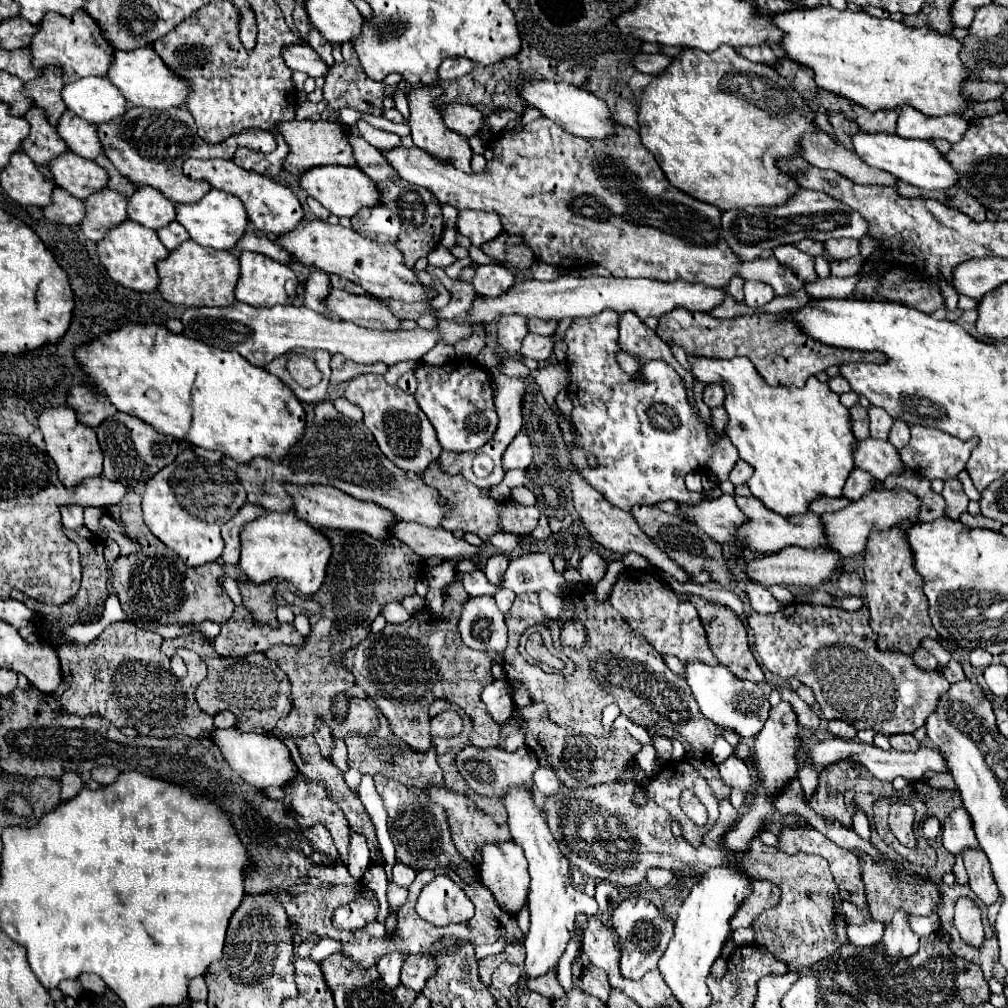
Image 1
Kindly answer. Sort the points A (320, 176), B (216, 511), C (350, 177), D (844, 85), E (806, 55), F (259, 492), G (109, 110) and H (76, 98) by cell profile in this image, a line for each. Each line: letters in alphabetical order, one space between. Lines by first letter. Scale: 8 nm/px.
A C
B
D E
F
G H

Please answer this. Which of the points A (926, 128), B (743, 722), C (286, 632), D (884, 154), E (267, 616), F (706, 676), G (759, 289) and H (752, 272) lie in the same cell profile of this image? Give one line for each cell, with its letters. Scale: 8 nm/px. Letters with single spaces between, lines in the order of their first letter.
A
B F
C
D
E
G
H

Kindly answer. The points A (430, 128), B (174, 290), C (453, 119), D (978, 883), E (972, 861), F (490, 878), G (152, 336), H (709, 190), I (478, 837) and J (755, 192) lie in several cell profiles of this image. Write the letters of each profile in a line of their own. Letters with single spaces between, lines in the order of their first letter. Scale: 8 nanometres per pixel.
A
B
C
D E
F
G
H J
I

